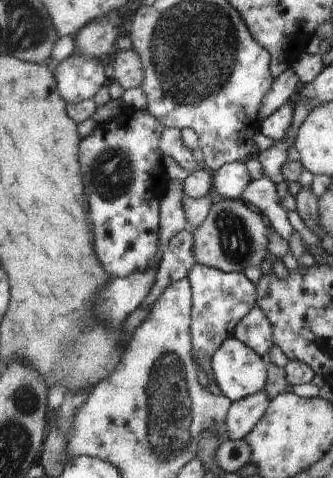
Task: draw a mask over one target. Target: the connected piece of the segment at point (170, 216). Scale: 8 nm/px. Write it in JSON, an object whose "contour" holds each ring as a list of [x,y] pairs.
{"contour":[[[172,179],[168,195],[164,195],[162,203],[162,217],[160,218],[160,251],[156,257],[156,263],[159,263],[162,251],[170,243],[171,237],[174,237],[178,231],[188,228],[188,223],[182,207],[184,199],[183,181]]]}

